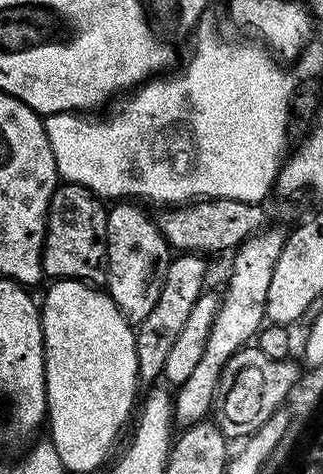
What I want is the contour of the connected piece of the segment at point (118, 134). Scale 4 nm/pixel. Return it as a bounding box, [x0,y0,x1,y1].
[44,31,298,205]

